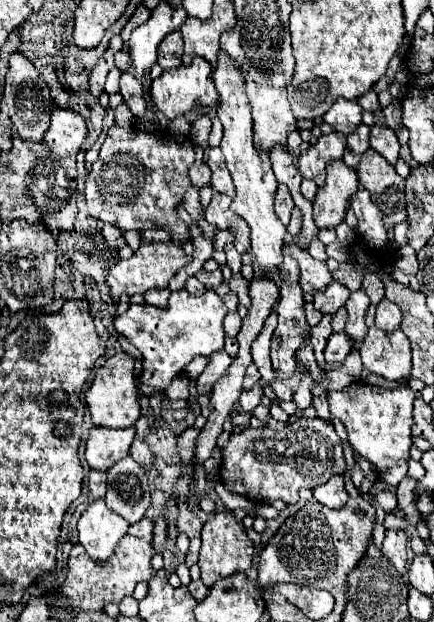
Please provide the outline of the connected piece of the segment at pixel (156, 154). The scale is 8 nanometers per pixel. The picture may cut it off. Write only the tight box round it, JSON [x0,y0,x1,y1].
[85,124,195,248]

